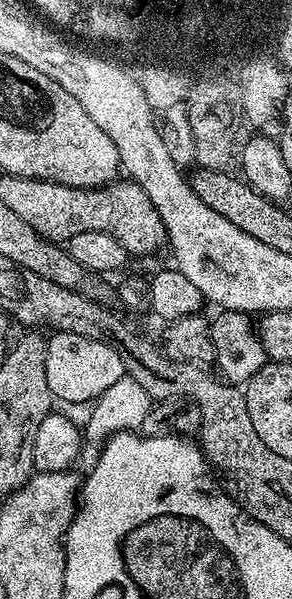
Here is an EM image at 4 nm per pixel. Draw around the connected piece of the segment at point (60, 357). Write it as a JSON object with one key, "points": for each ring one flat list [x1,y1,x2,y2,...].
{"points":[[53,331,47,337,46,386,50,386,53,397,64,404,86,404,95,402,104,390,125,376,124,363,110,346,81,338,79,334]]}

